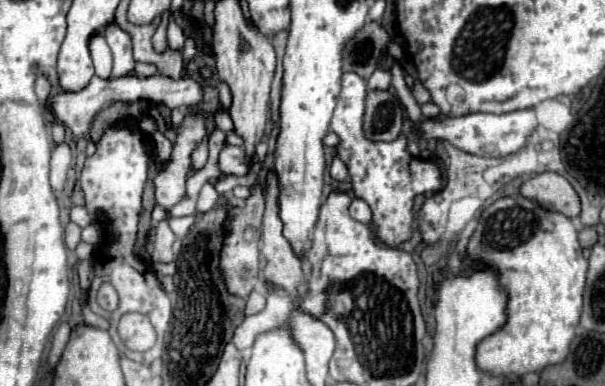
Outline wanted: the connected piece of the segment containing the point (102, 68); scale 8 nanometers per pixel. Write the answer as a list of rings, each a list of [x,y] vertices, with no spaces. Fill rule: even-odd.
[[[93,36],[89,41],[89,50],[91,50],[91,56],[93,56],[95,74],[99,78],[109,78],[111,76],[111,50],[109,50],[105,38]]]

